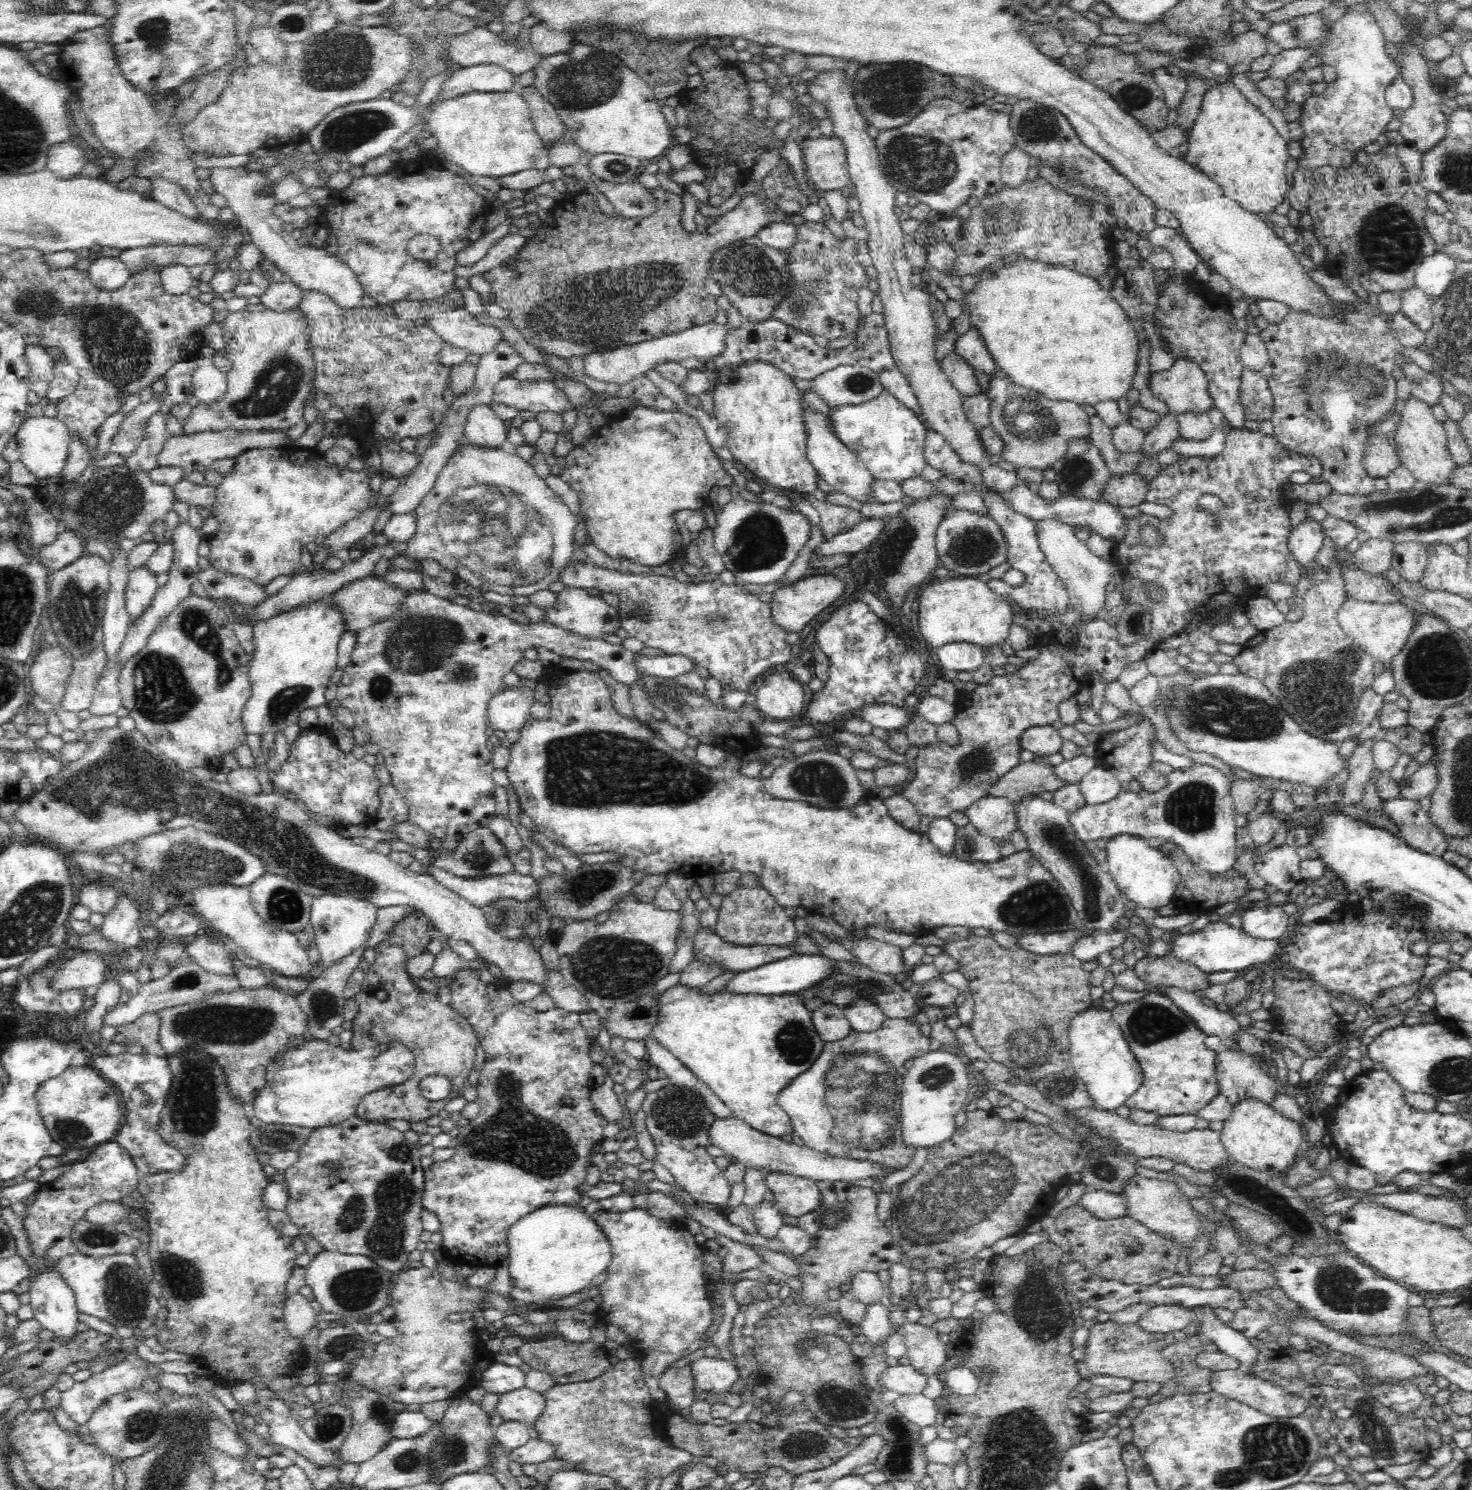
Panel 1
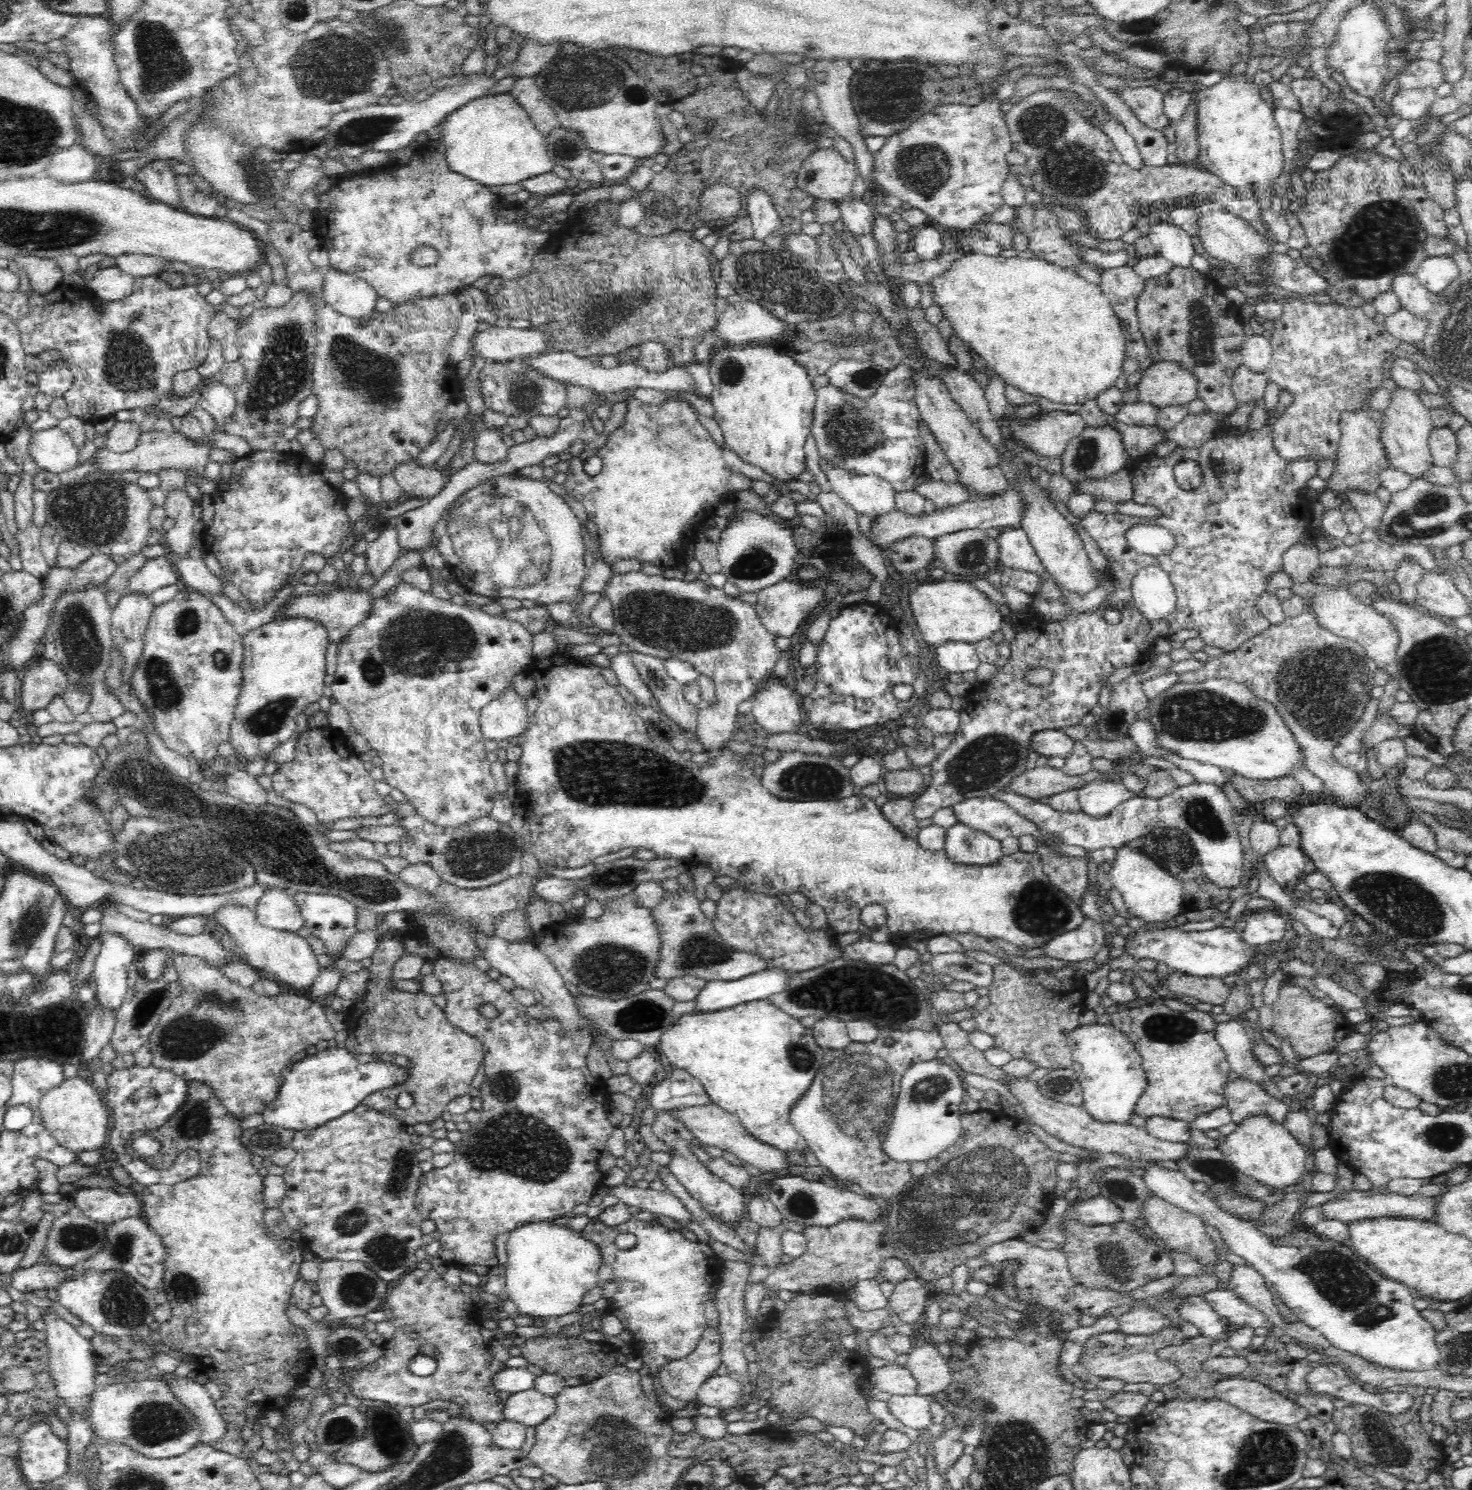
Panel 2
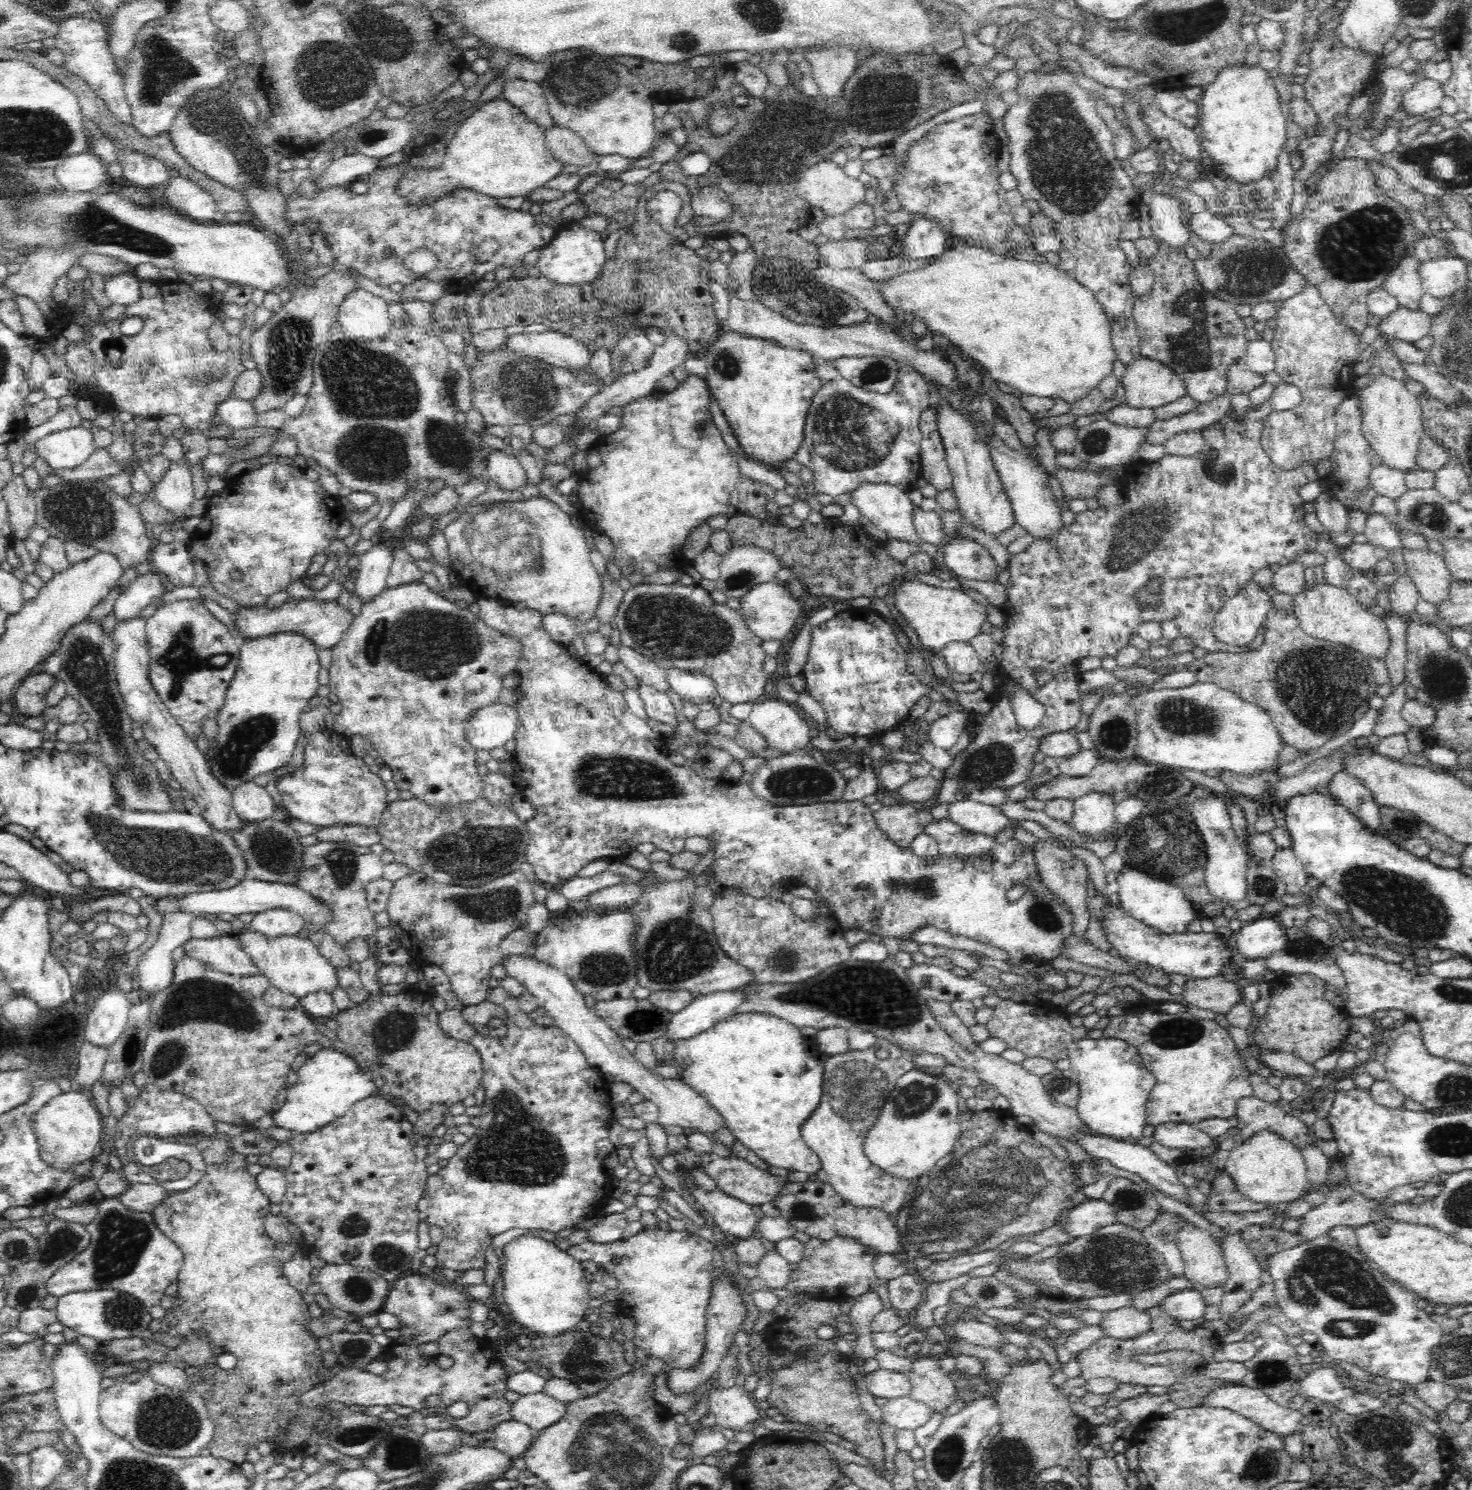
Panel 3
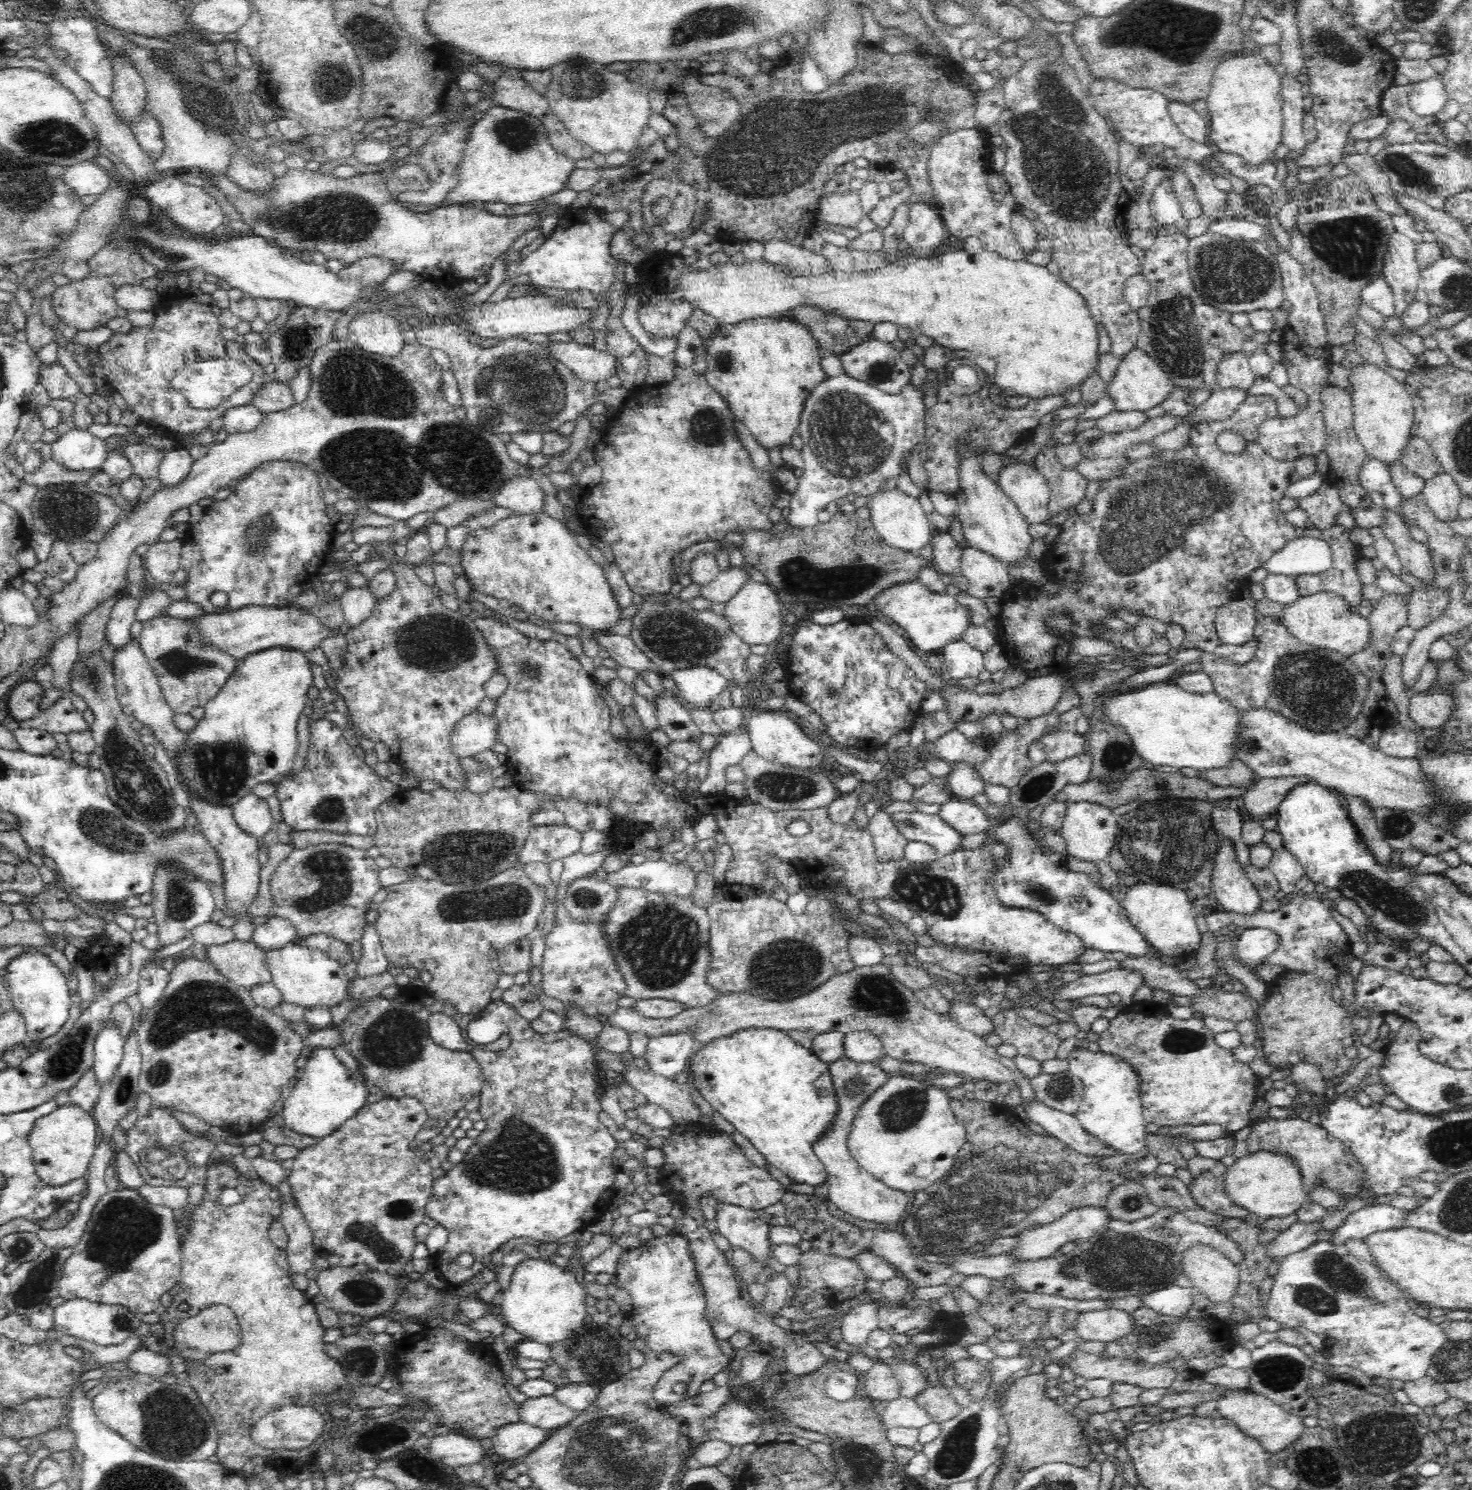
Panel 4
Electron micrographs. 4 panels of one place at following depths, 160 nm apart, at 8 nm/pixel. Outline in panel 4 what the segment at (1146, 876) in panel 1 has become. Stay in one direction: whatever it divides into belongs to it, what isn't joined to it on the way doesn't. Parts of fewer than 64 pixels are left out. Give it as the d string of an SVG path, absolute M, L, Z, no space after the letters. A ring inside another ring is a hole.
M1139 882L1130 887L1122 901L1124 912L1130 924L1151 946L1155 957L1190 956L1195 954L1202 942L1202 932L1198 930L1195 907L1189 901L1187 892L1170 885L1146 884Z

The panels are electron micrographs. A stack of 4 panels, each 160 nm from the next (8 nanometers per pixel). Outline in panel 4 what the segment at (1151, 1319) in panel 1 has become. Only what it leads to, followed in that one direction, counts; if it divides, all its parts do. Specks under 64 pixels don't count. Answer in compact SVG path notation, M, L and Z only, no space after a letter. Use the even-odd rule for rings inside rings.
M1114 1308L1079 1312L1074 1322L1074 1332L1082 1342L1112 1342L1133 1327L1131 1313Z

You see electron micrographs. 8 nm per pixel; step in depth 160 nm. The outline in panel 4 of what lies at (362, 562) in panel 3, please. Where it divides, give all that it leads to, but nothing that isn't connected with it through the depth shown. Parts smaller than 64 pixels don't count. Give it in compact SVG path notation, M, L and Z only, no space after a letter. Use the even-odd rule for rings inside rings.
M367 587L348 588L340 598L342 602L342 612L344 613L344 622L348 626L348 633L360 629L362 624L372 615L376 603L372 591Z

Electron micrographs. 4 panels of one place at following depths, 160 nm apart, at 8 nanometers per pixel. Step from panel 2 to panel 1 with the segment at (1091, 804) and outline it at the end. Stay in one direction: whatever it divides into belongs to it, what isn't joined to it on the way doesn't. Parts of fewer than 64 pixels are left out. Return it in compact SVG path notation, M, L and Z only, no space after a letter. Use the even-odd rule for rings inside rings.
M1096 765L1079 782L1085 804L1110 802L1120 794L1122 782L1114 770Z

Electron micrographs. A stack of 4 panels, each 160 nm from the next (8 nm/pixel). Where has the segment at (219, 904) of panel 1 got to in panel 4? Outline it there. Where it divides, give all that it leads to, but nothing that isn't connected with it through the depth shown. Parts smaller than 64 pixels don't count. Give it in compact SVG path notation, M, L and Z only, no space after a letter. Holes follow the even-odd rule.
M290 942L282 950L268 950L268 965L273 984L282 993L288 1004L300 1008L336 1008L346 998L350 980L344 973L341 963L331 959L323 950L311 949L299 943Z

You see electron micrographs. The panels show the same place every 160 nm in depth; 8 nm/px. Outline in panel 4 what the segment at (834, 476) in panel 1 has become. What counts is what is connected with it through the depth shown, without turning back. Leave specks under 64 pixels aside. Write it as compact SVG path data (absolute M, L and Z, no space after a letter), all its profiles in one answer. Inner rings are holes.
M900 489L878 491L870 496L866 506L870 509L871 521L876 531L886 539L888 544L907 550L911 553L918 553L932 540L932 526L930 516L924 513L919 498L906 495Z

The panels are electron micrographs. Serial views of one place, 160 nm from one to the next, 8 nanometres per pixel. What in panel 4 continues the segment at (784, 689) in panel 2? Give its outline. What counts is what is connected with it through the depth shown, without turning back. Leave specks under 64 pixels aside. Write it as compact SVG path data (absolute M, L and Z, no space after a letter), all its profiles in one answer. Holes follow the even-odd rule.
M758 708L756 714L751 714L749 723L749 736L751 748L762 758L798 770L819 770L824 762L824 754L819 744L806 735L802 728L782 713L782 710L765 710Z

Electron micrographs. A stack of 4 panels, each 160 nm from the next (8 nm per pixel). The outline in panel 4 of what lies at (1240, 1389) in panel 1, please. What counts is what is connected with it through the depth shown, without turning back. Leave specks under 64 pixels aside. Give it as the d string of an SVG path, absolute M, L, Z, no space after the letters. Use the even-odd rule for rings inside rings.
M1247 1390L1232 1391L1226 1398L1218 1400L1218 1402L1204 1402L1200 1406L1196 1406L1194 1414L1198 1418L1207 1418L1210 1420L1218 1420L1219 1417L1229 1420L1242 1434L1256 1438L1258 1440L1259 1448L1263 1452L1270 1455L1278 1454L1286 1448L1290 1448L1305 1429L1302 1423L1303 1417L1287 1413L1278 1403L1266 1398L1265 1396L1254 1394Z

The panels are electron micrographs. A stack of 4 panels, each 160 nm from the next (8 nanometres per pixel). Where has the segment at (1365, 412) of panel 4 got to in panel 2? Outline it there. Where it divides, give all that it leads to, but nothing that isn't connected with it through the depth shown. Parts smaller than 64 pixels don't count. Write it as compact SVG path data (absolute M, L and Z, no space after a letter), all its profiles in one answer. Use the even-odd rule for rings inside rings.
M1397 387L1390 394L1392 396L1386 408L1381 410L1379 441L1390 467L1409 474L1413 479L1418 479L1433 465L1428 446L1428 435L1434 428L1430 420L1430 409L1423 404L1418 392Z

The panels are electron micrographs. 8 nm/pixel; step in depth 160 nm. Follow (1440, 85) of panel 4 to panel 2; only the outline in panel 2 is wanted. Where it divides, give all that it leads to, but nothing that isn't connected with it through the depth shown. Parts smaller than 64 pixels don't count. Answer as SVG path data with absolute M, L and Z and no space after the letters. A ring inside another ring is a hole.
M1432 87L1398 90L1391 98L1391 110L1400 119L1413 122L1425 116L1438 97Z

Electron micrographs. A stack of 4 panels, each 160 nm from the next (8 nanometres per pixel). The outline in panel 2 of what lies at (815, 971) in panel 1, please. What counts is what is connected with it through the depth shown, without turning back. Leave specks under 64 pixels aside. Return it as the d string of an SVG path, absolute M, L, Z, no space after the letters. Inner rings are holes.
M765 968L736 982L708 982L694 999L691 1014L704 1016L710 1012L730 1010L736 1005L765 1000L766 997L781 991L790 975L790 972Z

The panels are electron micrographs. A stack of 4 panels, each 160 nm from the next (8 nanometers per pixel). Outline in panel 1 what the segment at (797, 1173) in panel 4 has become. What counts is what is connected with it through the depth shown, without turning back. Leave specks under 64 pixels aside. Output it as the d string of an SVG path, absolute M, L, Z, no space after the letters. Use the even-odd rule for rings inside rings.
M676 984L662 992L658 1024L652 1028L654 1040L672 1053L687 1070L694 1072L714 1092L732 1115L751 1128L773 1138L795 1136L794 1126L786 1112L778 1105L779 1095L804 1075L817 1062L825 1042L814 1028L811 1013L796 998L796 993L770 995L742 994L730 996L723 992L706 994L694 992Z

